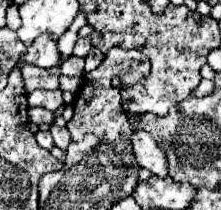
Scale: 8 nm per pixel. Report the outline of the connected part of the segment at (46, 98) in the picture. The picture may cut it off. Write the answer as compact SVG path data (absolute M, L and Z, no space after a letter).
M39 89L39 91L33 91L29 93L29 107L43 107L43 109L49 109L49 111L55 111L63 105L63 95L61 91L45 91L45 89Z

